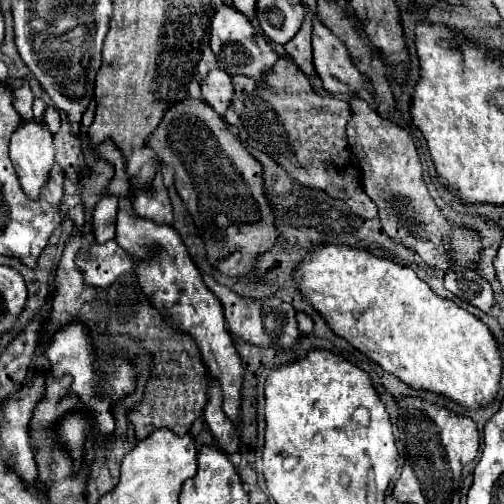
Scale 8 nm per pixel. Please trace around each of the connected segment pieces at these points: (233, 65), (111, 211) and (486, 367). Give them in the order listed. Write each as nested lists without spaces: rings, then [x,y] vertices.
[[[222,4],[214,16],[212,16],[212,30],[210,30],[210,48],[216,56],[218,66],[228,74],[244,74],[250,78],[260,78],[264,72],[270,72],[274,62],[278,60],[278,54],[272,50],[272,46],[254,32],[256,28],[248,18],[244,18],[238,10],[232,6]]]
[[[102,196],[98,204],[92,210],[92,232],[96,238],[96,244],[104,244],[114,238],[116,232],[116,212],[118,212],[118,202],[114,196]]]
[[[330,244],[316,248],[312,256],[306,256],[300,268],[294,272],[294,278],[300,280],[300,290],[338,336],[348,340],[372,362],[380,364],[386,372],[410,384],[414,390],[444,394],[470,410],[488,406],[496,398],[502,360],[492,332],[474,314],[458,308],[452,300],[434,294],[430,286],[422,282],[410,268],[398,266],[384,258],[368,256],[368,252],[356,252],[356,248],[336,248]]]

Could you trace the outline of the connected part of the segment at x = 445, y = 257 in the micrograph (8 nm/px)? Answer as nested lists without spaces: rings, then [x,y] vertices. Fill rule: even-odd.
[[[360,96],[350,100],[350,112],[352,122],[346,128],[348,146],[358,158],[362,168],[362,188],[378,206],[378,216],[388,236],[394,240],[404,240],[404,244],[418,252],[424,262],[440,270],[448,270],[450,262],[454,262],[454,270],[476,270],[480,260],[478,232],[470,228],[456,228],[442,216],[440,208],[426,190],[422,164],[408,132],[376,114]]]

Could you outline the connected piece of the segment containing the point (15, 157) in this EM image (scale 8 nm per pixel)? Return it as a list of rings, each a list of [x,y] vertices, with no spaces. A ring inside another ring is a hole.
[[[36,120],[22,122],[10,140],[10,160],[26,196],[36,198],[48,182],[54,164],[54,144],[48,126]]]

